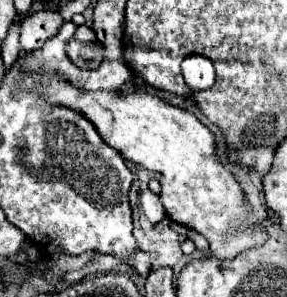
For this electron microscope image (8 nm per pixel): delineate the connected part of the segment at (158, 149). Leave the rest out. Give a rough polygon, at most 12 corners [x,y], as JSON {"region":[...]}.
{"region":[[28,75],[124,159],[160,173],[168,219],[214,259],[264,245],[196,115],[148,93]]}

